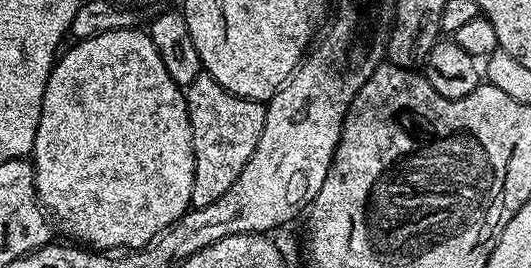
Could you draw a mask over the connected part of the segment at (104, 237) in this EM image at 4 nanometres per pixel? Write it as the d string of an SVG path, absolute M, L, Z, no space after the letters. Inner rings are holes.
M143 29L111 30L93 38L81 38L71 44L73 46L68 51L65 49L57 57L42 100L42 116L38 120L38 132L34 136L34 148L30 155L32 171L36 173L36 196L45 211L64 225L65 232L72 237L69 239L97 252L112 252L115 251L115 246L120 252L143 250L155 242L168 227L173 226L192 206L194 148L185 91L174 84L174 80L170 80L170 72L166 72L166 64L162 64L158 48L154 48L152 37Z

